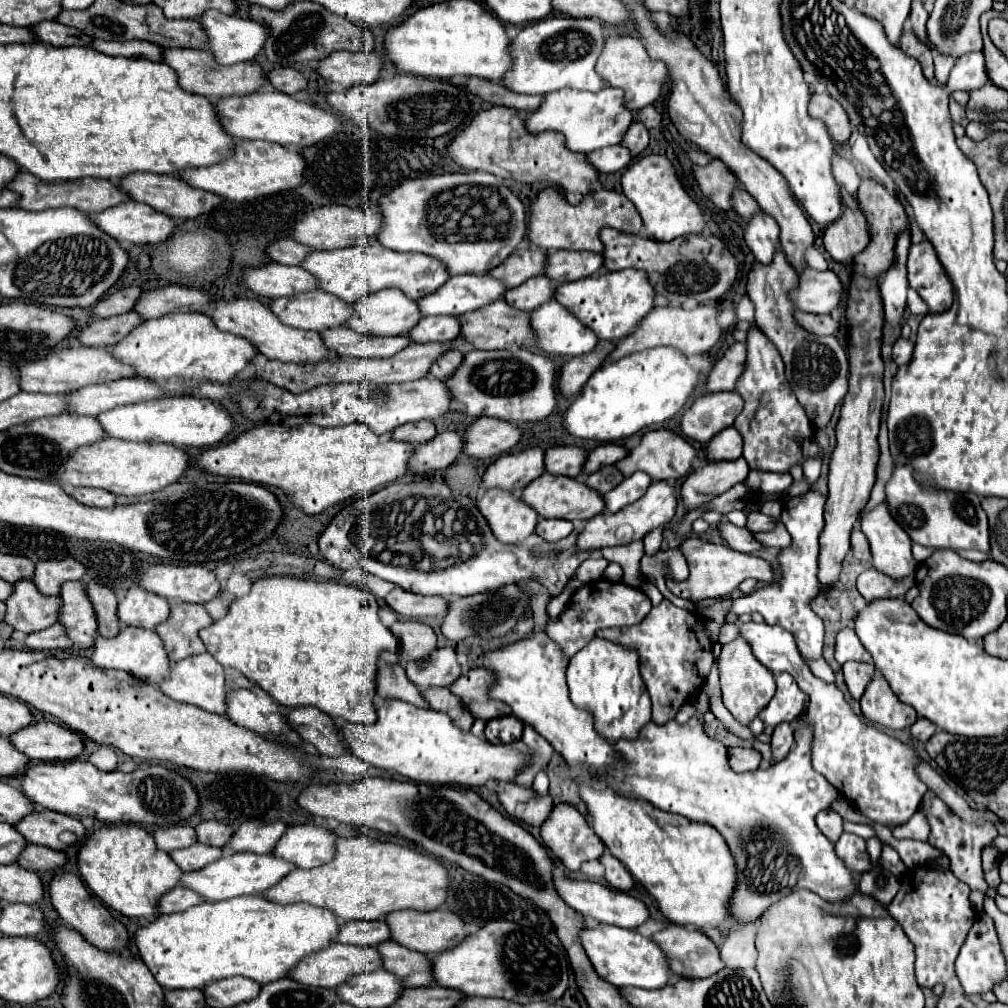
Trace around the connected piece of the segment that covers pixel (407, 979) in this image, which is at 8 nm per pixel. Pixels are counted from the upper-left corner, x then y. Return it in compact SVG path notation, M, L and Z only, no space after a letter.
M382 941L382 945L376 945L376 949L382 953L382 967L388 973L394 973L404 987L434 985L430 957L410 951L394 941Z

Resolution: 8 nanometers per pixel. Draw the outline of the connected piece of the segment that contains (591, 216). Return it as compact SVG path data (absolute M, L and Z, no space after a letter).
M546 187L542 189L530 207L530 223L528 223L528 239L538 245L540 249L570 249L570 251L594 251L602 253L602 241L598 237L598 231L602 227L614 227L624 233L640 233L642 231L642 219L622 193L600 189L594 193L588 193L578 205L566 203L564 195L554 189Z

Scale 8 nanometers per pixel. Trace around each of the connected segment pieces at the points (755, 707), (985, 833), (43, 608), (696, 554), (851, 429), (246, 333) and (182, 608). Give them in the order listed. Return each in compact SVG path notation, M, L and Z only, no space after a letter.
M742 637L734 639L732 643L722 647L720 653L720 685L722 685L722 695L724 695L724 705L726 709L734 715L734 719L742 725L750 725L752 719L760 713L762 707L766 707L770 703L770 699L774 697L776 691L776 683L772 673L752 655L750 645L746 645L746 641L742 641Z
M928 791L922 799L922 805L920 809L926 813L928 817L928 823L930 823L930 837L928 837L928 843L934 845L936 849L944 851L950 859L950 869L952 873L964 881L972 891L980 891L986 895L988 891L988 885L984 881L984 871L980 867L980 851L986 843L994 841L994 837L998 835L996 827L992 823L982 823L982 825L972 825L972 823L966 823L962 821L958 815L954 815L944 801L940 801L932 791Z
M18 581L14 585L14 593L6 601L6 607L8 611L4 621L16 631L30 635L34 631L48 629L58 621L62 599L38 593L32 581Z
M686 537L680 547L682 555L686 557L688 561L688 569L690 569L690 575L688 579L684 581L674 581L674 579L668 579L666 585L668 589L676 595L676 597L682 597L682 599L688 599L692 603L698 603L702 599L720 599L720 597L728 597L744 579L748 577L754 577L758 581L766 581L770 583L772 581L772 567L768 561L760 559L760 557L754 557L754 555L746 555L746 553L740 553L740 551L734 551L730 549L728 545L714 545L714 543L708 543L708 541L702 541L698 537Z
M864 179L858 189L858 207L868 219L870 225L870 245L854 257L852 265L852 281L848 287L848 305L846 305L846 321L848 321L848 339L850 339L850 389L840 407L840 419L836 423L836 449L830 457L830 473L828 473L828 499L824 505L826 525L820 533L820 563L818 563L818 579L822 587L832 587L838 581L838 573L842 571L842 561L850 551L850 531L858 513L870 499L870 489L876 481L876 463L878 463L878 425L880 411L884 403L884 385L882 371L884 361L880 357L882 347L882 327L884 327L884 309L882 297L878 291L880 273L888 271L894 261L894 239L896 233L908 225L908 217L904 207L886 191L884 185Z
M248 297L222 299L222 305L218 305L218 309L210 313L210 317L220 331L248 339L268 359L278 359L284 363L310 363L310 365L328 359L328 347L322 343L316 331L302 331L284 325L268 307L264 307L256 299Z
M172 603L168 621L156 627L158 637L164 641L168 657L172 663L182 661L190 655L204 653L204 643L198 631L210 627L214 621L202 605L194 603Z

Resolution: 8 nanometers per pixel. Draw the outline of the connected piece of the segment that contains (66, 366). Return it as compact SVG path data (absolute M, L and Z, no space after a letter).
M78 347L78 349L62 349L48 353L38 361L30 361L18 369L18 383L22 391L28 393L70 393L86 385L98 385L116 381L122 377L134 377L134 369L116 361L106 349L94 347Z

